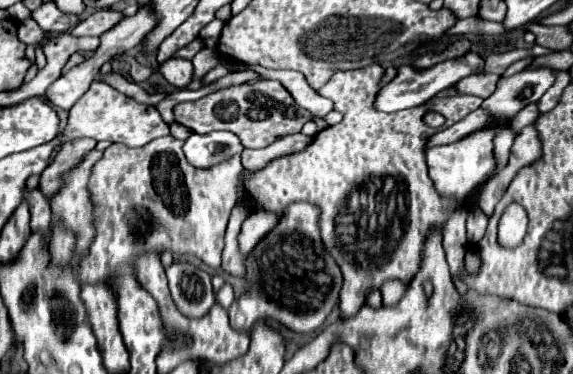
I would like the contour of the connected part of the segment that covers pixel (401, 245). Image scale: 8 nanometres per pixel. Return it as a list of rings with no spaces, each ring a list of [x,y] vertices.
[[[370,65],[354,71],[336,71],[336,75],[332,75],[332,79],[318,93],[328,97],[334,103],[334,107],[342,111],[344,119],[338,125],[322,129],[304,151],[292,153],[288,157],[286,155],[278,157],[270,161],[268,167],[258,171],[244,169],[238,177],[238,205],[244,207],[246,211],[262,209],[262,211],[280,213],[288,203],[294,201],[314,203],[320,209],[320,217],[318,217],[320,237],[324,241],[328,255],[334,257],[334,261],[338,263],[344,275],[344,285],[340,291],[340,319],[354,317],[354,313],[358,313],[360,307],[366,303],[368,293],[372,289],[380,289],[384,281],[413,279],[420,267],[424,235],[430,223],[436,221],[438,227],[444,227],[448,215],[454,211],[454,203],[448,203],[448,199],[436,195],[432,181],[428,177],[426,161],[424,161],[424,145],[426,139],[436,133],[436,129],[428,127],[422,121],[422,115],[432,107],[434,111],[446,117],[446,123],[442,127],[450,127],[482,105],[480,97],[458,95],[454,87],[450,87],[442,91],[438,97],[434,97],[428,105],[420,105],[398,113],[380,113],[372,107],[372,103],[380,89],[378,81],[382,73],[384,69],[380,65]]]

